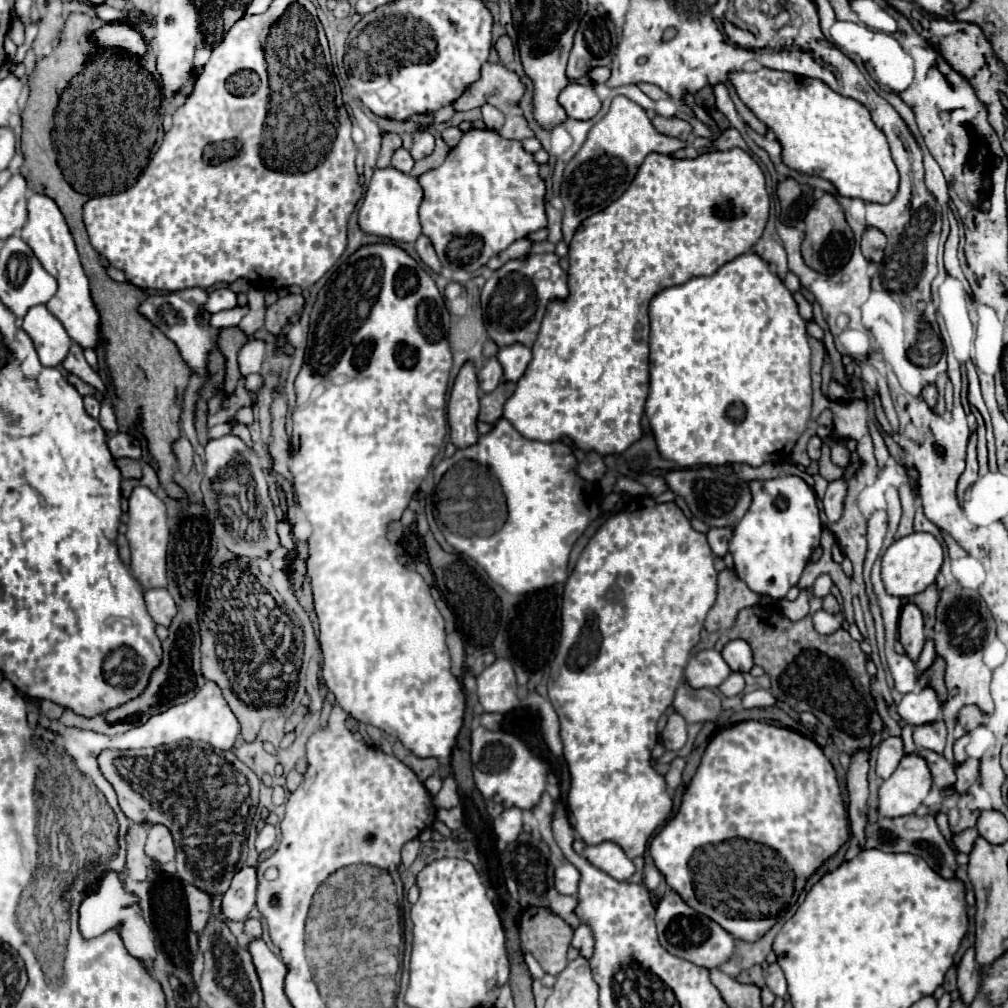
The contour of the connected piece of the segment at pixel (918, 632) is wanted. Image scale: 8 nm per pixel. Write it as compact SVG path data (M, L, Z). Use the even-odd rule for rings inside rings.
M912 602L902 608L902 618L900 618L900 642L904 646L904 652L910 660L918 660L922 648L924 648L924 622L922 622L922 612L918 606Z

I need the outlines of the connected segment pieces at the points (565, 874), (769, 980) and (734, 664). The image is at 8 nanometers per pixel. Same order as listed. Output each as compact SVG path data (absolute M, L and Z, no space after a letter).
M566 862L562 866L556 866L556 872L554 872L554 886L560 894L568 894L568 896L574 896L578 892L578 870Z
M770 964L766 970L766 986L780 998L786 996L786 980L778 964Z
M730 640L724 648L722 648L722 658L726 660L726 664L732 668L732 672L750 672L750 668L754 666L752 654L750 654L750 646L746 646L746 642L742 640Z

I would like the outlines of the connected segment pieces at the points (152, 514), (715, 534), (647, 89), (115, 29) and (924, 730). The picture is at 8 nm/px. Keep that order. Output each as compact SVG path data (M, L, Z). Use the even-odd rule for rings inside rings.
M136 486L130 496L130 510L128 510L128 544L132 552L130 570L132 576L142 584L144 590L150 588L164 588L168 584L166 580L166 546L170 530L166 526L166 506L164 502L146 486Z
M710 528L706 532L706 538L708 538L708 544L712 548L712 552L716 556L726 556L728 552L728 540L730 540L730 534L732 534L732 528Z
M638 82L636 84L646 96L650 96L652 100L658 100L658 98L670 98L668 94L662 94L662 90L658 90L658 86L654 86L654 84L646 84L646 82Z
M106 24L102 30L98 30L92 36L92 42L96 46L122 46L122 50L130 50L132 54L142 56L146 52L146 44L138 30L134 30L128 24ZM110 36L110 42L108 42Z
M932 722L930 726L916 726L914 728L914 744L918 748L926 748L926 750L942 754L944 744L946 744L944 722Z

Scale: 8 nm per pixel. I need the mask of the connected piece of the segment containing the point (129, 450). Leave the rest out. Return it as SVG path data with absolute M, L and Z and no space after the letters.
M114 434L108 440L108 448L110 448L110 452L112 452L114 458L122 458L122 456L128 456L132 460L140 460L142 458L140 448L136 448L136 446L130 444L128 434Z

